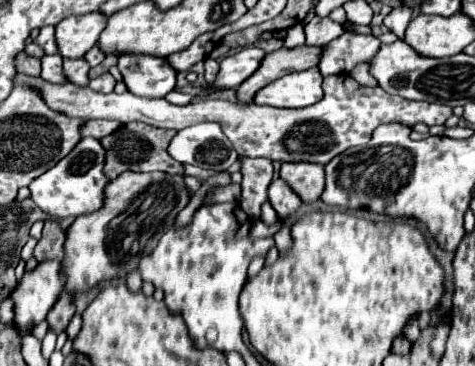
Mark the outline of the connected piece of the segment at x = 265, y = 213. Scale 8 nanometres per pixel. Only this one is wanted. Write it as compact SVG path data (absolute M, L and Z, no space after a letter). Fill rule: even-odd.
M267 200L261 207L260 220L267 225L272 225L279 220L279 216L276 216L275 210L272 208L270 202Z

